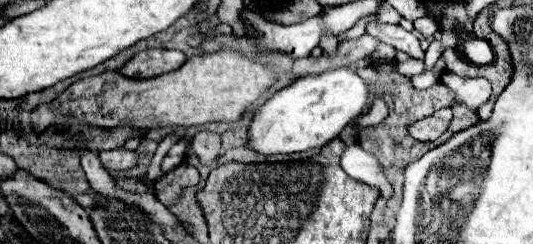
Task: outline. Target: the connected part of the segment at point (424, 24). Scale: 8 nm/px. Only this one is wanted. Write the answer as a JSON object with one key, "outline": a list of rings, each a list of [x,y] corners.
{"outline":[[[426,16],[426,18],[420,18],[420,20],[414,20],[414,28],[416,28],[424,38],[430,38],[430,36],[436,32],[438,22]]]}

